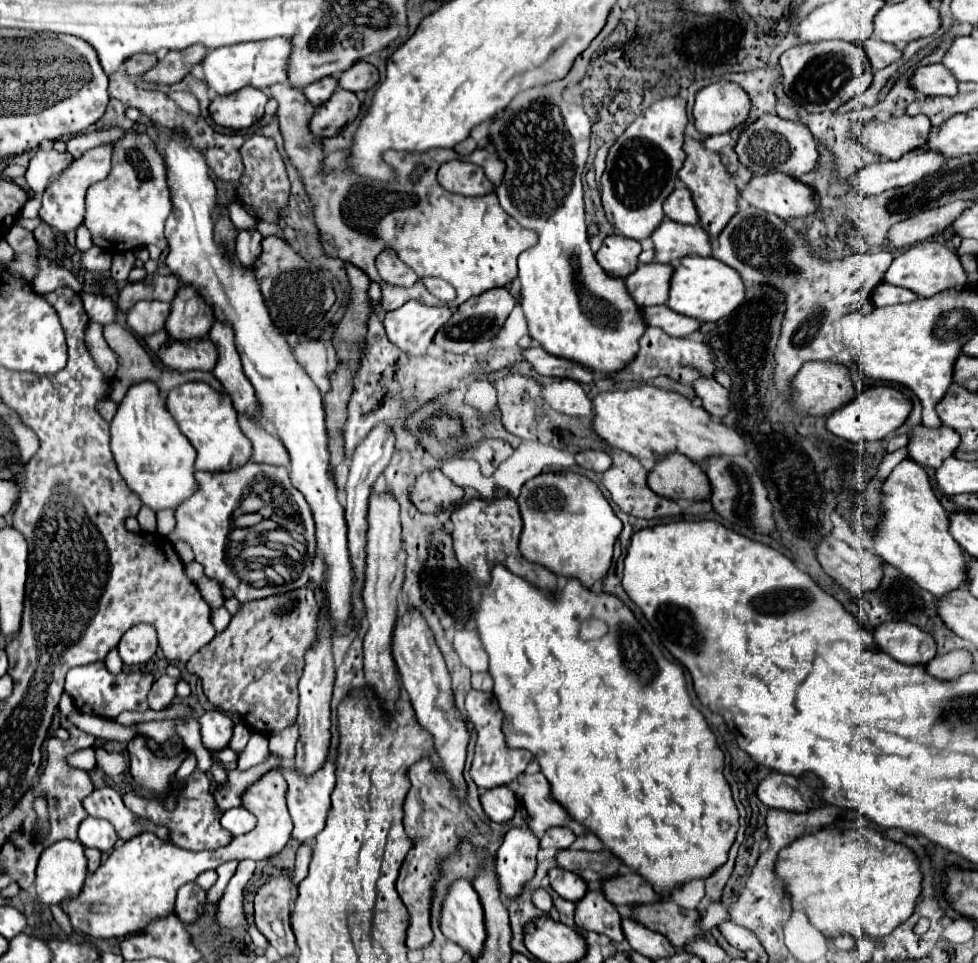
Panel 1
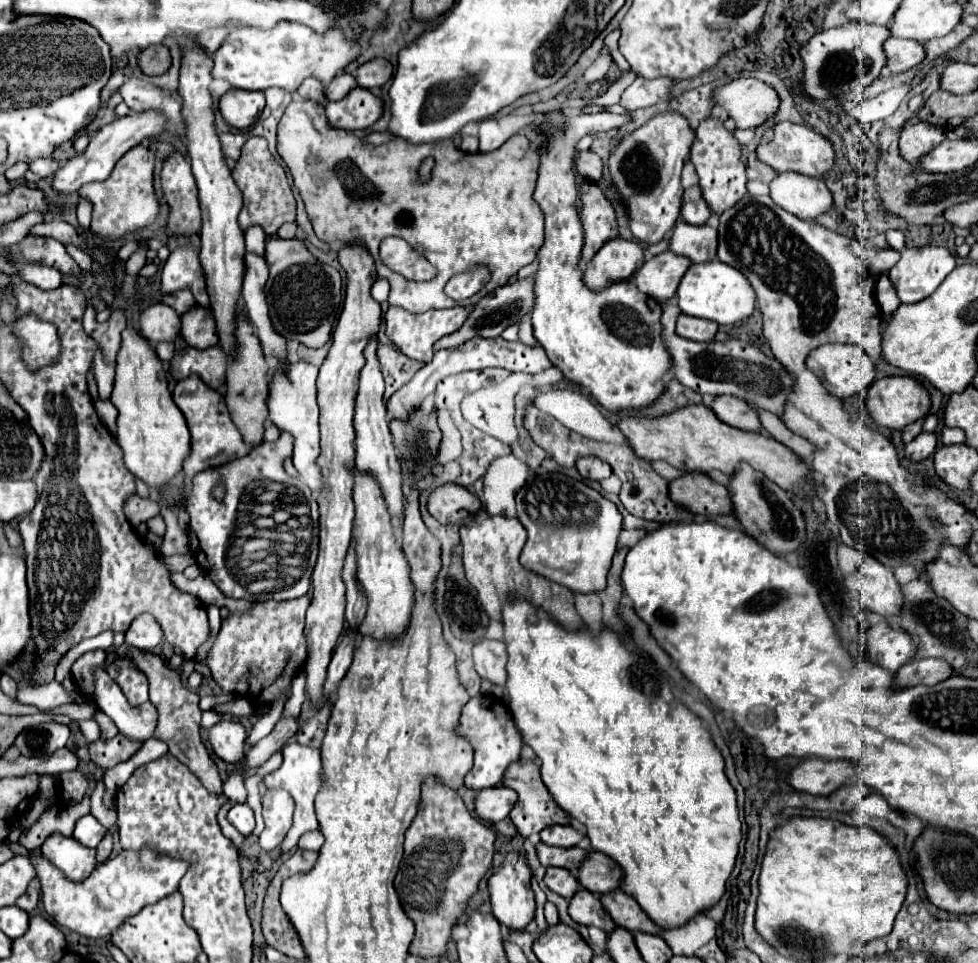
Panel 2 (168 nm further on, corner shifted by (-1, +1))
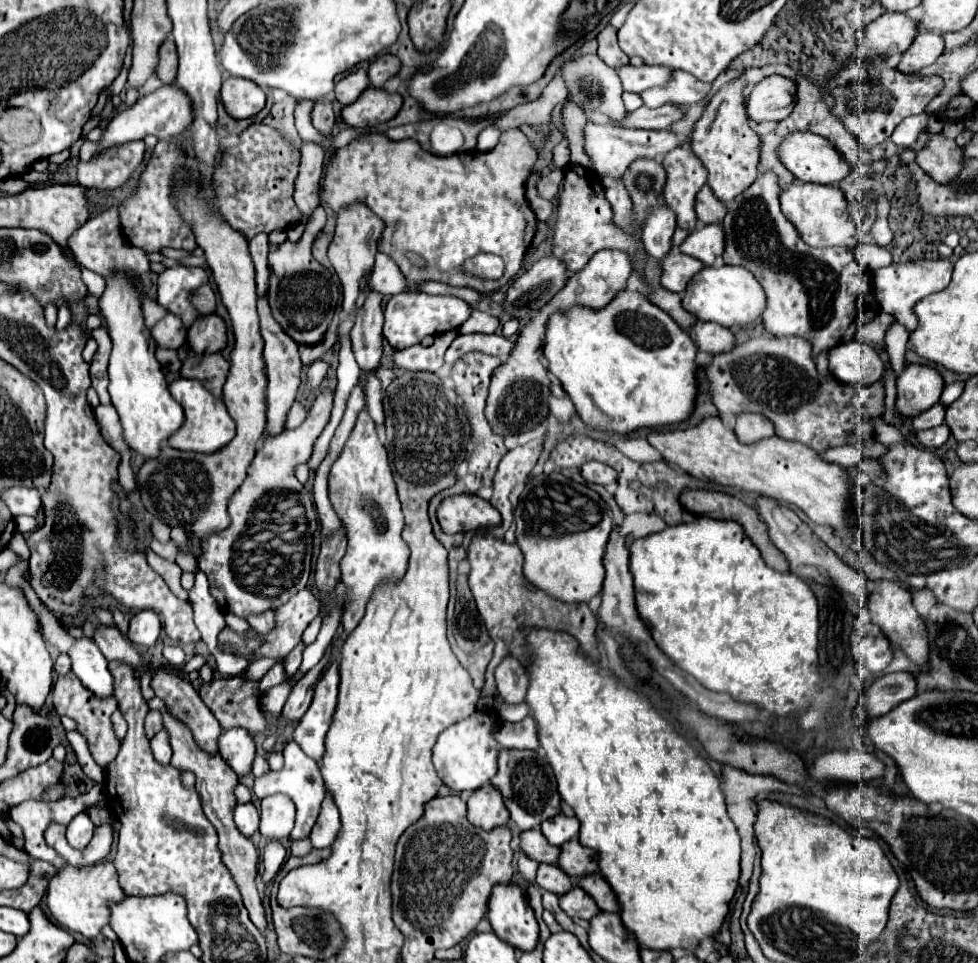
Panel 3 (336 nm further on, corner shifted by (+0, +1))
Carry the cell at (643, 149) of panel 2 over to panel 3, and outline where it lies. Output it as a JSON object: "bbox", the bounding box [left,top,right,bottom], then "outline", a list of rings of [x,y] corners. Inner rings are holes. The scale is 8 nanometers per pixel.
{"bbox":[642,203,676,261],"outline":[[[660,203],[658,209],[646,219],[642,231],[642,243],[646,247],[646,253],[656,261],[662,261],[662,257],[672,251],[674,231],[676,231],[676,217],[666,207],[666,203]]]}

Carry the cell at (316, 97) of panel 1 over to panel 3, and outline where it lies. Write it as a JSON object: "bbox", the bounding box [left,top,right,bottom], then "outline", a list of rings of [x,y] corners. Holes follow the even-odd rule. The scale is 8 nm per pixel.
{"bbox":[336,69,370,105],"outline":[[[354,69],[350,75],[346,75],[344,79],[340,79],[336,83],[336,99],[342,103],[342,105],[350,105],[354,103],[364,89],[370,87],[370,79],[368,79],[368,73],[366,69]]]}

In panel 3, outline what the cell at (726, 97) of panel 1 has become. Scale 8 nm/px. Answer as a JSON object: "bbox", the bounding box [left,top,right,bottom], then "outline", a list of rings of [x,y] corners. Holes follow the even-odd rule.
{"bbox":[746,75,796,123],"outline":[[[770,75],[762,79],[756,89],[752,89],[746,109],[748,117],[756,123],[764,121],[782,121],[794,109],[796,83],[782,75]]]}

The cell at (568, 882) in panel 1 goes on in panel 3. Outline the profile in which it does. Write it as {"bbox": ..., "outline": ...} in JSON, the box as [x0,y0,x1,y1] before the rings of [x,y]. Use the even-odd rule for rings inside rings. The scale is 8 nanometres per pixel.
{"bbox":[536,863,572,897],"outline":[[[540,863],[536,883],[538,883],[542,889],[546,889],[546,891],[556,893],[558,897],[572,889],[572,879],[570,879],[560,867],[548,865],[548,863]]]}

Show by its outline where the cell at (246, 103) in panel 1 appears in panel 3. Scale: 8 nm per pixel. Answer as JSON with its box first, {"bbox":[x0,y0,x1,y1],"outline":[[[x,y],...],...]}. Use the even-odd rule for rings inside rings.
{"bbox":[220,77,266,119],"outline":[[[228,77],[220,89],[220,101],[224,103],[224,109],[230,117],[248,119],[264,109],[266,93],[254,81]]]}

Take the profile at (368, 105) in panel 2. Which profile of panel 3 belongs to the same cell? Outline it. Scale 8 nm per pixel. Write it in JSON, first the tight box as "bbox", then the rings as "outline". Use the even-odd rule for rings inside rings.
{"bbox":[342,87,402,129],"outline":[[[370,87],[352,105],[346,105],[342,109],[342,119],[350,127],[368,129],[394,119],[400,107],[402,107],[402,95],[398,93],[392,95],[384,89]]]}

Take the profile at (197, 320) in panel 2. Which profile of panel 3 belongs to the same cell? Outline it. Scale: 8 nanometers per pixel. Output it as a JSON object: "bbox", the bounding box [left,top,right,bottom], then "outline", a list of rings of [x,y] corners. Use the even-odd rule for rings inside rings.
{"bbox":[188,315,226,353],"outline":[[[202,315],[188,329],[188,345],[194,353],[220,353],[226,343],[226,323],[218,315]]]}

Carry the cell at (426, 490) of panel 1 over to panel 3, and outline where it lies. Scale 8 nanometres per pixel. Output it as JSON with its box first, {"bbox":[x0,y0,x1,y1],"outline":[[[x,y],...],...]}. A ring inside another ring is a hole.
{"bbox":[438,495,502,535],"outline":[[[454,495],[438,507],[438,523],[448,535],[466,533],[480,527],[496,527],[502,523],[500,513],[478,495]]]}

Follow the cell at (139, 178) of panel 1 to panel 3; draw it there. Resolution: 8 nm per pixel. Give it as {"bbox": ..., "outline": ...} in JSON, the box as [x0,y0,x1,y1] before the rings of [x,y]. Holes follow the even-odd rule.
{"bbox":[78,141,144,189],"outline":[[[128,141],[126,145],[114,145],[100,153],[94,153],[90,161],[78,163],[78,183],[84,187],[96,189],[116,189],[128,181],[132,171],[142,163],[144,157],[144,141]]]}

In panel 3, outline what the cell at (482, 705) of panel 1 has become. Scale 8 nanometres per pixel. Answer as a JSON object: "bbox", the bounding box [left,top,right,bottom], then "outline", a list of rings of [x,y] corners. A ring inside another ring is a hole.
{"bbox":[432,711,500,791],"outline":[[[476,711],[466,721],[460,721],[452,727],[448,727],[436,741],[432,761],[434,767],[444,781],[446,787],[452,791],[474,791],[478,787],[484,787],[490,783],[490,779],[498,771],[498,751],[500,745],[494,739],[494,727],[498,723],[498,717],[488,711]]]}

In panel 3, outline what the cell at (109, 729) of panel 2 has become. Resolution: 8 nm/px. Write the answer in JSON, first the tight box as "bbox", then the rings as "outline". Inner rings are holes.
{"bbox":[52,671,120,767],"outline":[[[68,671],[66,675],[58,675],[58,681],[54,683],[54,689],[52,689],[52,697],[54,697],[54,709],[58,711],[58,715],[66,715],[76,721],[76,729],[86,737],[94,761],[106,767],[118,755],[118,749],[120,749],[120,741],[116,739],[114,729],[110,725],[110,715],[118,707],[118,701],[114,697],[106,697],[106,701],[102,701],[100,697],[94,697],[90,689],[86,689],[78,681],[78,677],[74,677],[72,671]]]}

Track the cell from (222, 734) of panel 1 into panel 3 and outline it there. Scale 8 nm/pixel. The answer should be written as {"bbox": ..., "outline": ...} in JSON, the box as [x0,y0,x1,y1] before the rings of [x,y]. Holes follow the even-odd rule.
{"bbox":[220,729,256,777],"outline":[[[228,729],[220,737],[220,755],[234,769],[238,777],[252,773],[252,763],[256,757],[254,739],[246,729]]]}

